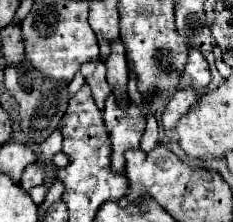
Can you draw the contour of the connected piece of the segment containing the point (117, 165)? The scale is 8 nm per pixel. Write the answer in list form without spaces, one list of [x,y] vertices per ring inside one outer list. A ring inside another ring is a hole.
[[[111,94],[105,100],[103,118],[111,140],[111,170],[115,174],[121,174],[125,170],[125,150],[139,148],[139,140],[145,130],[145,114],[133,104],[129,104],[127,112],[123,112],[115,96]]]

